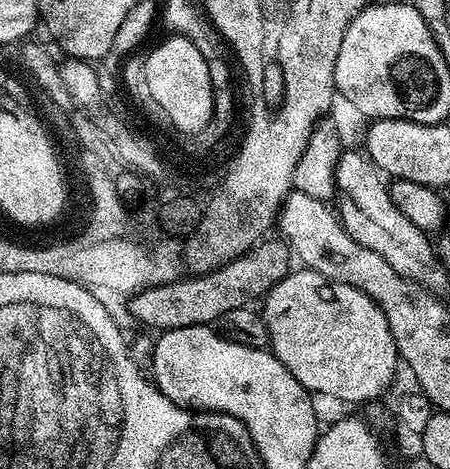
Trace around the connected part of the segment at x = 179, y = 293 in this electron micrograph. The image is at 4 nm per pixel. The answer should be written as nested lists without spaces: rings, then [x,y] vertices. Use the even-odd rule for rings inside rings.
[[[282,239],[266,240],[259,240],[245,253],[210,273],[186,275],[183,281],[166,279],[170,281],[163,285],[155,283],[146,289],[137,290],[128,301],[131,315],[140,324],[147,325],[147,330],[165,331],[193,325],[210,325],[217,323],[224,311],[233,311],[234,308],[245,305],[253,306],[259,299],[265,298],[270,288],[280,283],[280,279],[284,279],[292,269],[292,254],[286,242]]]

